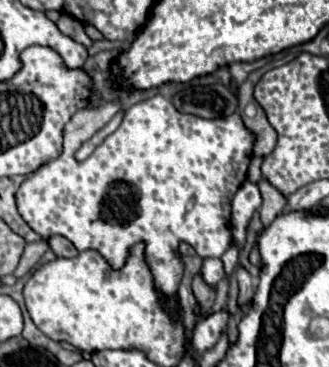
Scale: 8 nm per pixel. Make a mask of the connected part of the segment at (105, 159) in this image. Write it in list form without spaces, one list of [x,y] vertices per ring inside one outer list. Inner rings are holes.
[[[154,96],[154,98],[148,98],[136,106],[132,106],[130,110],[126,110],[124,118],[122,118],[122,124],[118,126],[116,132],[112,132],[110,136],[106,136],[106,140],[84,160],[84,162],[76,162],[72,156],[68,154],[62,154],[58,156],[58,160],[52,160],[50,164],[42,166],[34,176],[30,176],[18,190],[16,194],[16,204],[18,204],[18,210],[22,214],[22,218],[28,222],[28,226],[32,230],[36,230],[42,238],[50,238],[54,234],[60,234],[60,236],[66,236],[80,252],[82,250],[98,250],[114,268],[122,268],[126,258],[128,258],[128,250],[132,244],[144,240],[146,242],[146,260],[152,268],[152,276],[154,276],[154,284],[156,288],[164,294],[164,296],[170,296],[174,298],[178,294],[178,284],[180,284],[180,278],[182,278],[182,270],[184,270],[184,264],[180,260],[180,256],[174,256],[174,250],[178,248],[178,242],[188,242],[190,246],[194,246],[194,250],[200,254],[200,256],[222,256],[230,242],[232,242],[232,232],[230,232],[230,202],[232,202],[232,196],[236,194],[236,190],[240,188],[240,184],[244,182],[244,172],[248,170],[248,162],[250,162],[250,154],[252,154],[252,144],[254,144],[254,136],[246,130],[246,126],[242,124],[242,118],[240,114],[232,114],[228,118],[218,118],[218,120],[204,120],[204,118],[198,118],[198,116],[192,116],[192,114],[182,114],[178,112],[172,102],[164,96]]]

